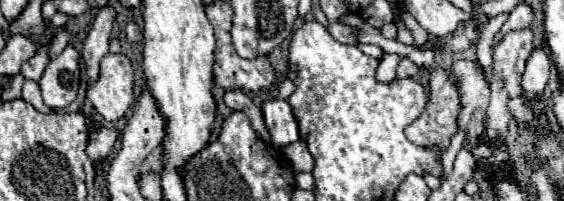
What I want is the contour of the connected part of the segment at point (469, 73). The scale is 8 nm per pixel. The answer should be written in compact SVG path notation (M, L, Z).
M470 60L454 62L454 74L458 78L458 86L462 94L462 112L458 118L458 126L464 128L468 134L464 146L470 146L470 142L476 140L482 132L482 118L488 106L490 88L476 62Z

